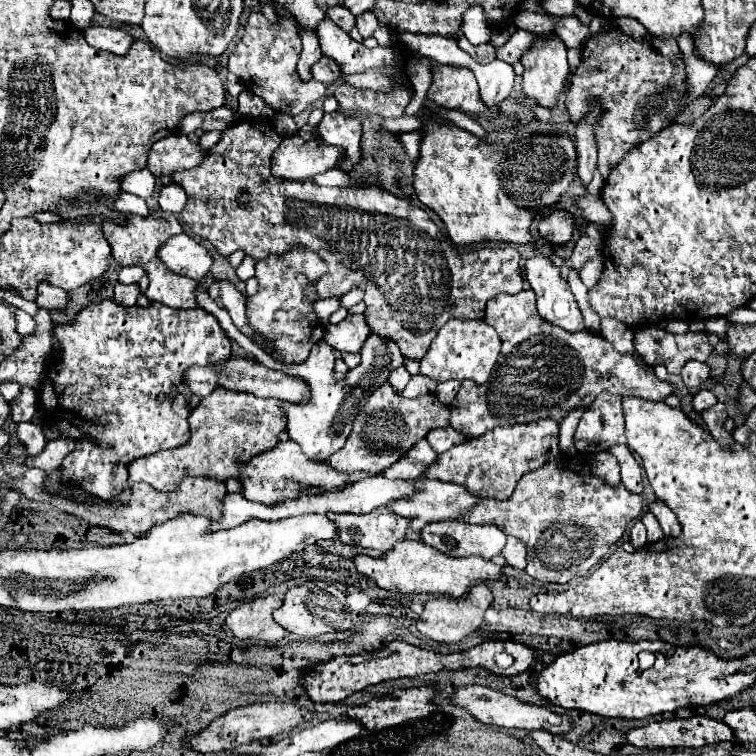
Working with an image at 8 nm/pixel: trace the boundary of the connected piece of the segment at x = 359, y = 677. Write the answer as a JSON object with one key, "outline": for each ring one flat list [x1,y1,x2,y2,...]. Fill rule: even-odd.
{"outline":[[500,638,498,640,486,640,486,642,478,644,478,646,472,646,470,650,456,652,456,654,440,654,440,652,424,650,424,648,394,640,394,642,388,642,388,644,380,646,378,650,364,652,362,662,358,662,358,664,352,664,348,656,338,656,338,658,326,662,326,664,314,666,312,672,306,676,304,684,306,684,308,696,312,700,316,700,316,702,340,702,346,696,350,696,352,692,364,690,366,686,372,686,372,684,378,684,378,682,384,682,384,680,404,678,404,676,422,676,422,674,428,674,428,672,438,672,440,668,444,668,444,670,462,670,462,668,480,666,480,668,486,668,486,670,490,670,494,674,500,674,500,676,516,676,516,674,526,672,534,664,536,656,538,656,536,648,530,648,526,644,518,644,514,640,500,640],[500,652,506,652,506,654,510,654,514,658,512,666,500,668,496,664,496,654,500,654]]}

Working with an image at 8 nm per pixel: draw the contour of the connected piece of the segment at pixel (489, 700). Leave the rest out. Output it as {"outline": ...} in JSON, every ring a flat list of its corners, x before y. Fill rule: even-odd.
{"outline":[[464,686,456,692,454,704,460,704,464,706,476,720,484,722,484,724,494,724,494,726,504,726,504,728,524,728,524,730,538,730,538,728,546,728,550,732,556,732,556,734,566,734,572,730,572,722,570,724,564,724,564,718,554,718,552,716,552,710,544,708,544,706,536,706,536,704,530,704,530,702,524,702,524,700,518,700,510,694,504,694,504,692,498,692,498,690,492,690,492,688,486,688,486,686]]}

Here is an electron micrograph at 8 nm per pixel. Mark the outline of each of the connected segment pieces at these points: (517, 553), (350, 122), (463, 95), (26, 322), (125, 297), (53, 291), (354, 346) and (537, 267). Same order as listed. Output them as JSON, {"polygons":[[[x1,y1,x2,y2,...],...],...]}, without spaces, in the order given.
{"polygons":[[[508,536,508,542,506,542,504,550,502,550,502,556,506,558,506,562,512,568,518,568,518,570,526,568,526,548,518,538]],[[340,112,324,114,318,124,318,136,326,144,334,144,346,150,346,160,340,164,342,170,350,172,360,162,360,120,348,118]],[[434,64,434,78,428,90,428,100,448,110,460,110,476,118,496,118,498,108,488,108,478,90,478,82,468,68]],[[16,308,14,316,16,316,16,332,20,336,28,336,30,332,34,332,34,320,32,320,32,316,28,312]],[[116,282,114,286,114,302,124,304,124,306,134,306,136,298,140,296,140,286,138,284,120,284]],[[40,282,40,284,38,284,36,304,38,304,40,308,50,308,50,310,64,308,64,306,66,306,66,300,68,300,68,292,66,292,66,290,54,288,52,284,46,284,46,282]],[[350,314,340,324,328,324,324,330,324,340,340,352,356,354,356,352,360,352,368,334,370,334,370,328,366,326,364,316]],[[534,256,526,260,524,272,532,290,536,292,540,316,554,326,568,332,578,332,584,328,584,318,570,292,568,282,560,276,560,270,546,258]]]}

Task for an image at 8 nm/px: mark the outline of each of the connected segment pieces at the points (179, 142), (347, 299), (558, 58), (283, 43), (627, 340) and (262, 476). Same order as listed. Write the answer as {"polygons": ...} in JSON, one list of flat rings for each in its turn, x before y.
{"polygons":[[[186,134,172,136,168,140,160,140,150,148,148,154,148,170,156,176,172,176,178,170,196,168,202,162,204,152,198,144,192,144]],[[356,288,352,289,348,293,346,293,344,296,341,297,341,307,344,307,346,309,349,309,353,305,361,302,364,297,364,291]],[[556,34,538,40,538,44,522,56,522,64,526,68,522,74,524,94,538,106,556,108,570,72,564,42]],[[252,12,242,28,242,36,236,44,236,50,228,58,228,72,236,74,242,86,260,96,268,106,282,114,298,114,312,102,324,96,327,84,310,79,302,82,296,74,296,62,302,52,300,34,294,18,278,18,276,24,268,22,262,12]],[[602,320,600,322,600,334,618,350,618,352,634,352,632,348,632,328,626,328,626,324,618,320]],[[292,440,280,442,278,448,272,448,270,452,262,452,262,456,254,456,246,468,242,468,242,494,244,498,252,502,260,502,268,508,274,508,276,504,284,504,286,500,302,498,304,490,308,488,322,488,324,492,342,490,348,486,348,474,338,472,330,466,330,462,322,458,308,458,302,454,300,446]]]}

